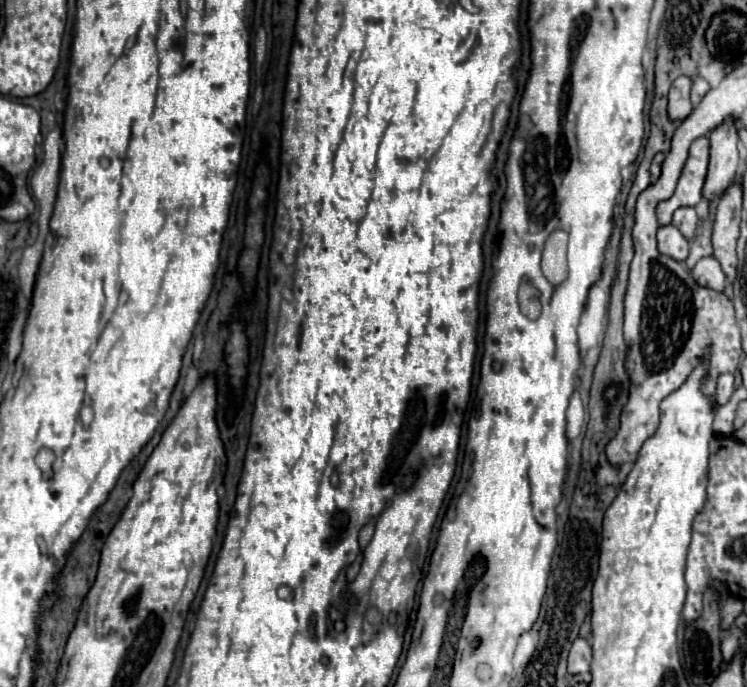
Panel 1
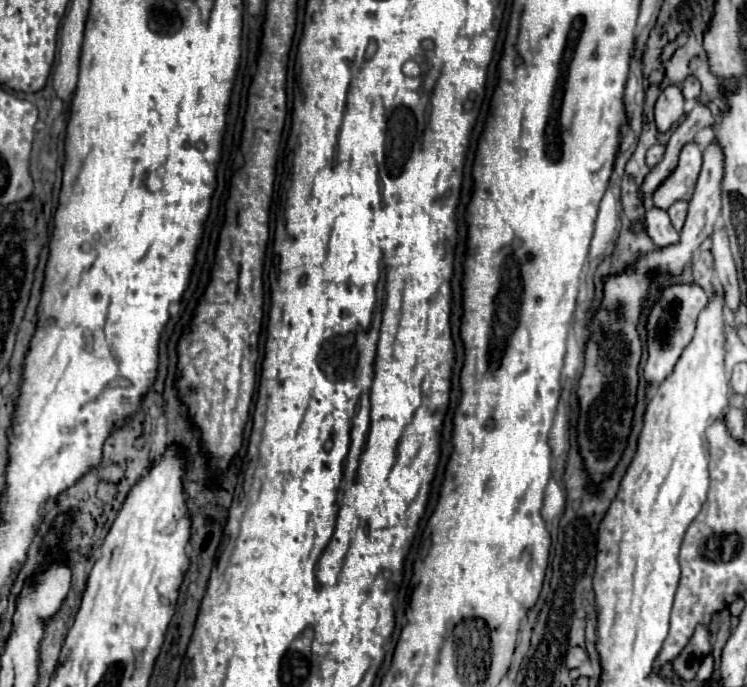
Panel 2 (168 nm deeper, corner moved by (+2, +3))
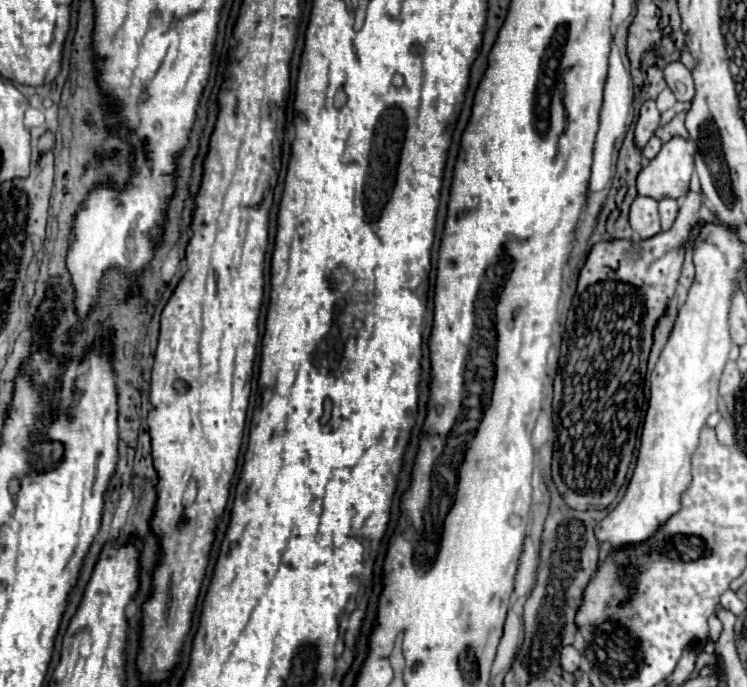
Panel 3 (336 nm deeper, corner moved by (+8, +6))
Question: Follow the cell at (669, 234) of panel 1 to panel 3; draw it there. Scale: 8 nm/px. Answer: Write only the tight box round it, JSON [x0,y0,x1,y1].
[630,195,662,239]

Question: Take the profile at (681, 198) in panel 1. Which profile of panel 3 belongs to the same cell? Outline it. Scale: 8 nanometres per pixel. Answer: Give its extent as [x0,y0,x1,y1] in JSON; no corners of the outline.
[638,137,694,201]

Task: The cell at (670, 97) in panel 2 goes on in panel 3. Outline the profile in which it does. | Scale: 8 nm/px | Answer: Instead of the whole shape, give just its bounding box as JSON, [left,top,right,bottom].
[636,101,660,149]

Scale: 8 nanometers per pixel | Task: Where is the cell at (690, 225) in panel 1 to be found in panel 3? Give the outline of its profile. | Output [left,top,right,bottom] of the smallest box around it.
[660,199,678,231]

